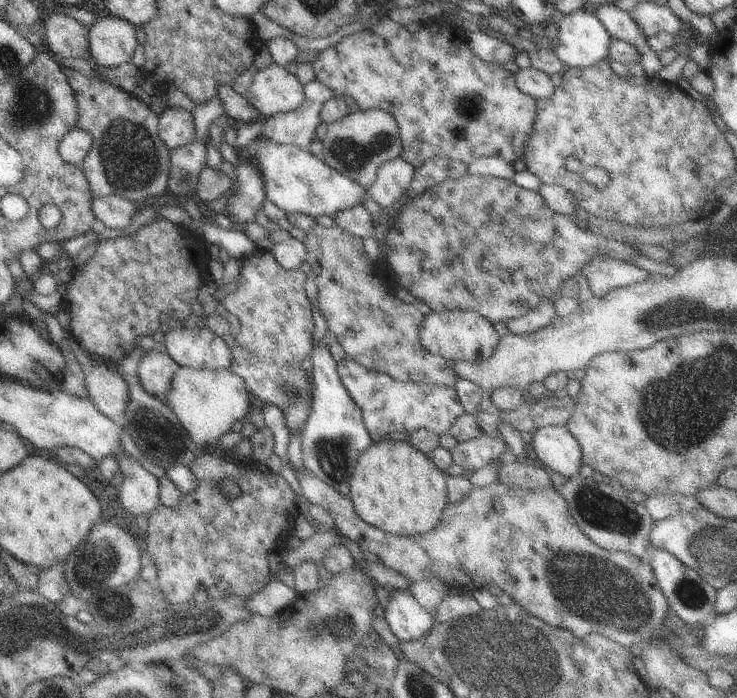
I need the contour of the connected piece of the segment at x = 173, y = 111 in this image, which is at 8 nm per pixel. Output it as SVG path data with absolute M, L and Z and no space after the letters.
M167 108L159 116L158 132L160 140L168 150L182 148L196 140L193 112L184 108Z

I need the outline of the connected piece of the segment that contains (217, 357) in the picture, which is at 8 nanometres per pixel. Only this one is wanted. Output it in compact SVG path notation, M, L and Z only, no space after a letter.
M177 325L168 327L165 331L166 352L179 366L220 372L228 370L233 359L228 343L229 340L227 338L218 336L218 334L202 325L193 328Z

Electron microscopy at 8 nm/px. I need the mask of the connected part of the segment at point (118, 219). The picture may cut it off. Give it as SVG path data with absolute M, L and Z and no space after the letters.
M118 194L92 201L92 212L102 220L108 232L120 232L130 226L132 217L142 208L141 204L130 202Z

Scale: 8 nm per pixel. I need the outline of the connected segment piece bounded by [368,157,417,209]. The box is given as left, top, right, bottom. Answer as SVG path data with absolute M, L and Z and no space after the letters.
M401 157L396 158L378 170L376 182L368 190L368 195L382 209L388 208L409 192L416 172L417 170Z

